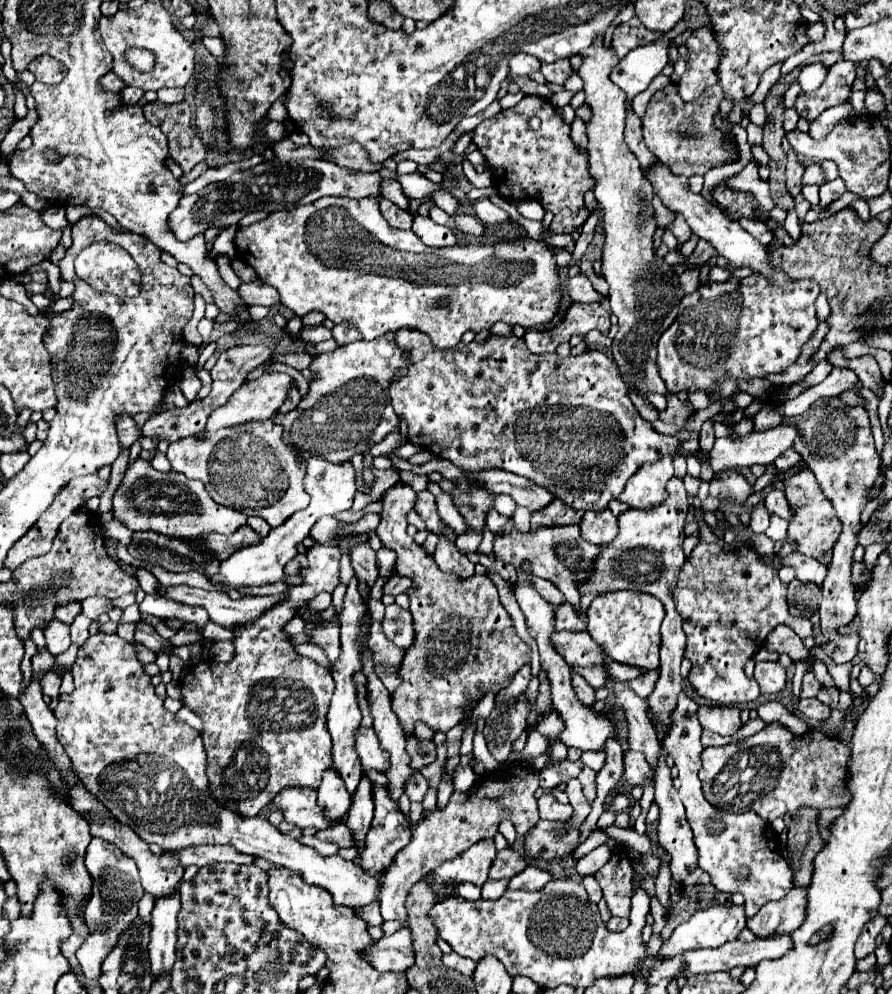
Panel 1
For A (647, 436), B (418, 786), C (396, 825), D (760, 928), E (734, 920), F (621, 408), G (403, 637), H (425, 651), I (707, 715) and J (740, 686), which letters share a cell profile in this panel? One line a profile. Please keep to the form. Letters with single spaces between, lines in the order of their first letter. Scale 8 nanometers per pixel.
A F
B
C
D
E
G
H
I
J

